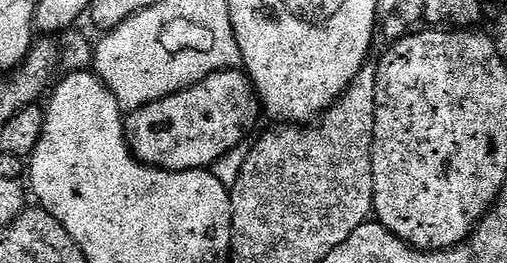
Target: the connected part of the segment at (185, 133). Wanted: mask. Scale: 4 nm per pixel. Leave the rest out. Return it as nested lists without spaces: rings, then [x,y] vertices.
[[[226,69],[211,73],[194,87],[189,87],[179,95],[169,95],[156,103],[147,103],[134,110],[133,131],[131,127],[131,147],[142,163],[160,167],[166,171],[199,171],[212,168],[212,163],[229,155],[249,135],[249,130],[257,123],[259,100],[249,76],[241,69]]]

